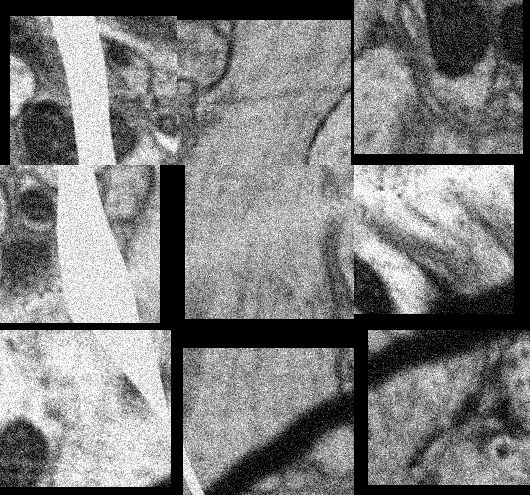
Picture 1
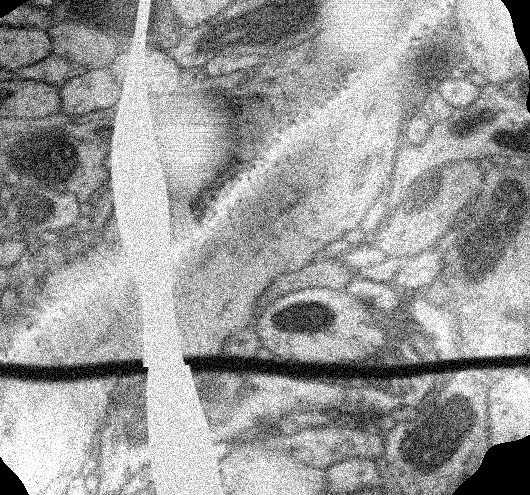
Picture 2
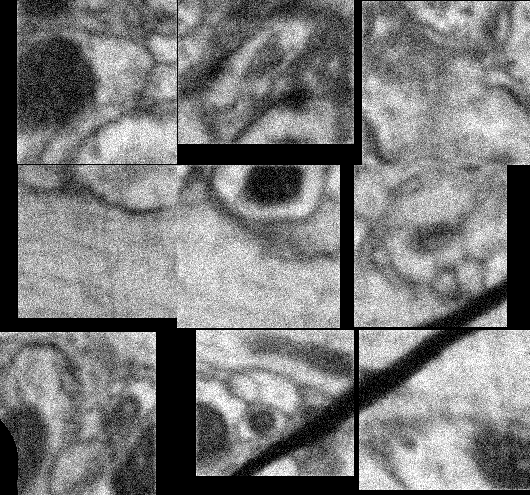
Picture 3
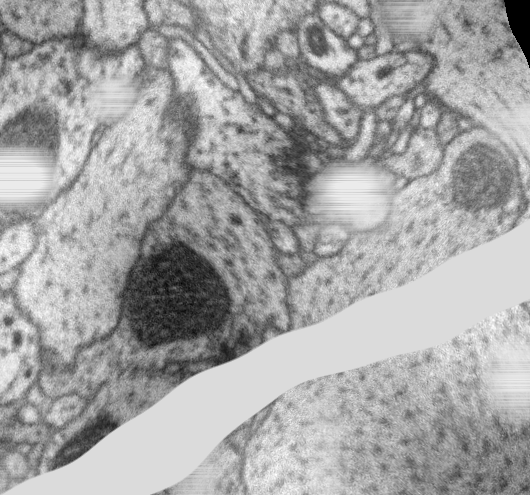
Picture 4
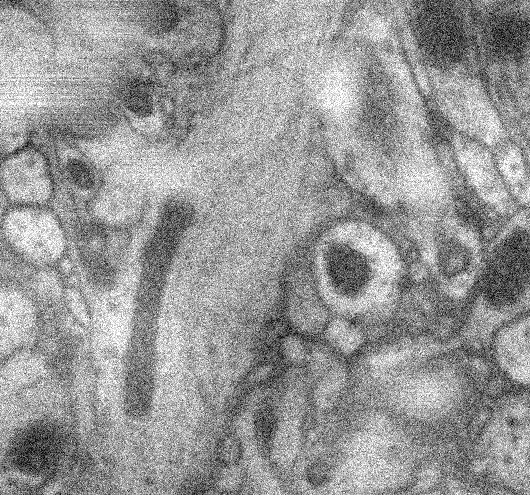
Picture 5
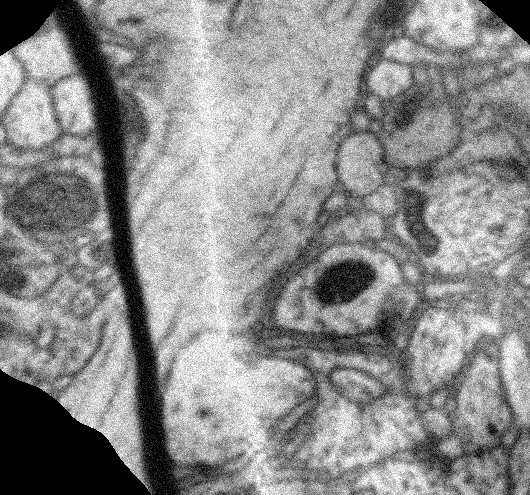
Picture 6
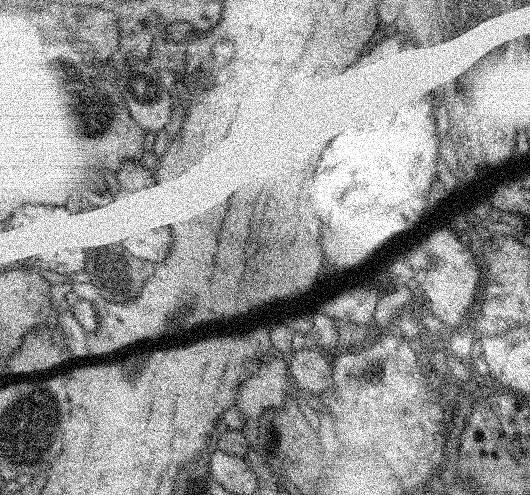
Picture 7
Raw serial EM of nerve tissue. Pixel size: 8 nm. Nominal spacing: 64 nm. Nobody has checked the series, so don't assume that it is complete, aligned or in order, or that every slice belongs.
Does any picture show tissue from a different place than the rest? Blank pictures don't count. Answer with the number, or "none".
4

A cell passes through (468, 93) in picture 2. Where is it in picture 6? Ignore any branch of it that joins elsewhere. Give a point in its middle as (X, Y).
(391, 81)

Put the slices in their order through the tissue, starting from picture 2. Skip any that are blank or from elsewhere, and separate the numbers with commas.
2, 5, 3, 7, 1, 6

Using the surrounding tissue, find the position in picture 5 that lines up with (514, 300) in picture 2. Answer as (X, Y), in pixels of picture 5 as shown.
(403, 435)

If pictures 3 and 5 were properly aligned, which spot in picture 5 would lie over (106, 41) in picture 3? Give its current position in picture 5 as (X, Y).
(483, 95)

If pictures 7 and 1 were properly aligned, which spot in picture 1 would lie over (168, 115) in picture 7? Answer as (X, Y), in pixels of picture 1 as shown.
(179, 143)

